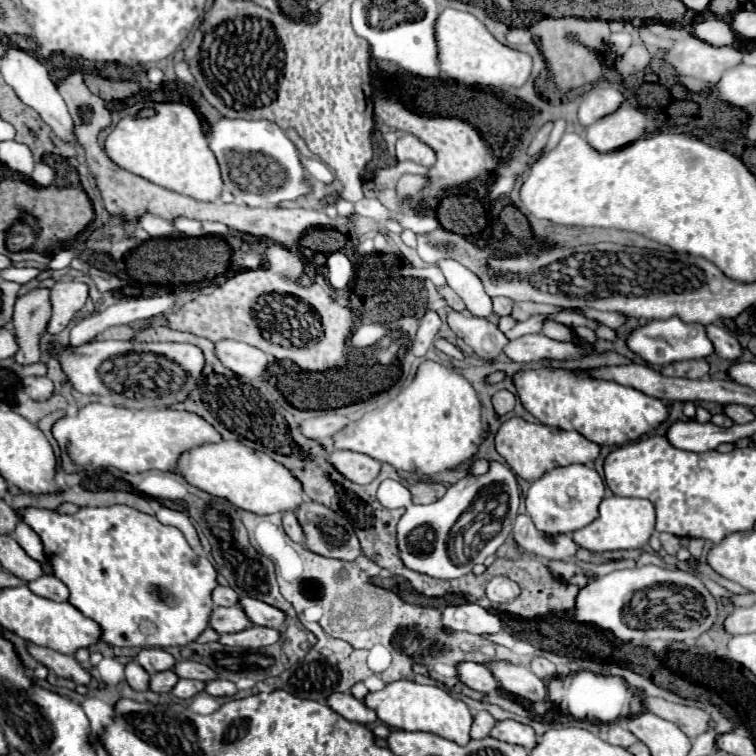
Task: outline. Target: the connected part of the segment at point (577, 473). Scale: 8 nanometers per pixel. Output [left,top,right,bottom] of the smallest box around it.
[527,464,605,534]

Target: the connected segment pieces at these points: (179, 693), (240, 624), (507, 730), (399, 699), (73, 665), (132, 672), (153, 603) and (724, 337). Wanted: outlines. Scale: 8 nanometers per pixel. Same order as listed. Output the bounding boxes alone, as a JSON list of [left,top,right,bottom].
[[173,680,205,698],[209,606,251,634],[491,720,537,748],[363,680,473,746],[27,644,91,684],[125,660,149,690],[21,504,217,648],[705,324,741,362]]

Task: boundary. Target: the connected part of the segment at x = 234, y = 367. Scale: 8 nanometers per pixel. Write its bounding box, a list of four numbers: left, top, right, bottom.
[215,340,269,378]

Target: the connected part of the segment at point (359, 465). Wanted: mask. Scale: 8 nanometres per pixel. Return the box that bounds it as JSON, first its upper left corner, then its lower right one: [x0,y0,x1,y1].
[327,450,381,484]

